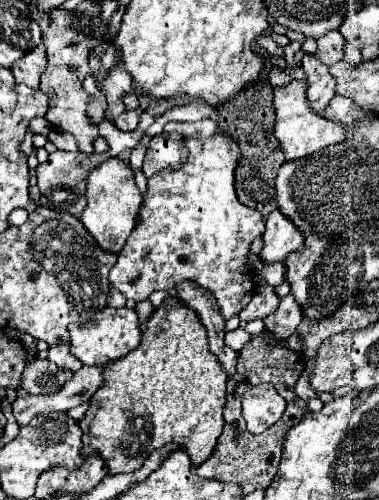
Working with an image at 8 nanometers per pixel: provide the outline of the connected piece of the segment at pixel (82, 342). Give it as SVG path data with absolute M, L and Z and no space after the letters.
M104 308L96 314L88 324L70 326L70 352L82 364L96 364L96 362L114 362L124 358L130 350L138 348L142 340L142 330L138 328L138 316L130 308Z

